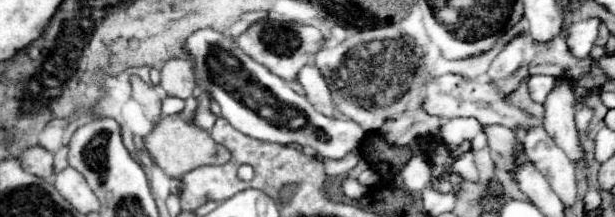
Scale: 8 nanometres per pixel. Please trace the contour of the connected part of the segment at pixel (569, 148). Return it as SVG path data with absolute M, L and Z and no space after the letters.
M562 78L562 82L550 92L546 98L546 114L544 114L544 130L548 136L566 152L566 156L580 164L584 160L584 150L578 140L578 130L574 122L574 92L566 84L568 78Z

